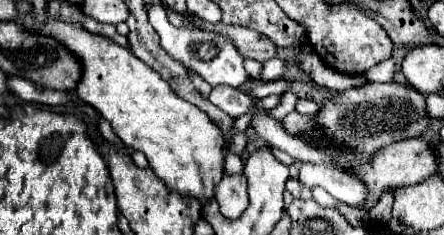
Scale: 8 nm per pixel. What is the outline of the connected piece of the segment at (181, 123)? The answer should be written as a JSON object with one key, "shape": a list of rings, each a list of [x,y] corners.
{"shape":[[[49,17],[39,33],[55,35],[57,41],[63,41],[63,45],[85,63],[81,83],[75,89],[77,95],[111,123],[113,131],[127,147],[141,151],[147,157],[153,173],[171,191],[185,199],[197,199],[201,207],[207,207],[209,201],[215,199],[215,187],[225,175],[227,151],[223,133],[207,113],[177,97],[155,69],[107,37],[93,35],[79,25],[53,21]]]}

